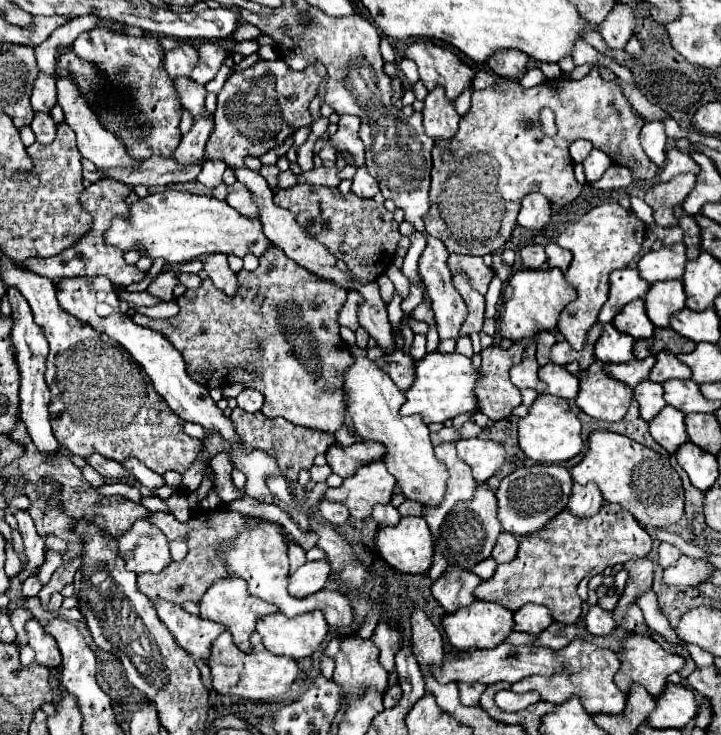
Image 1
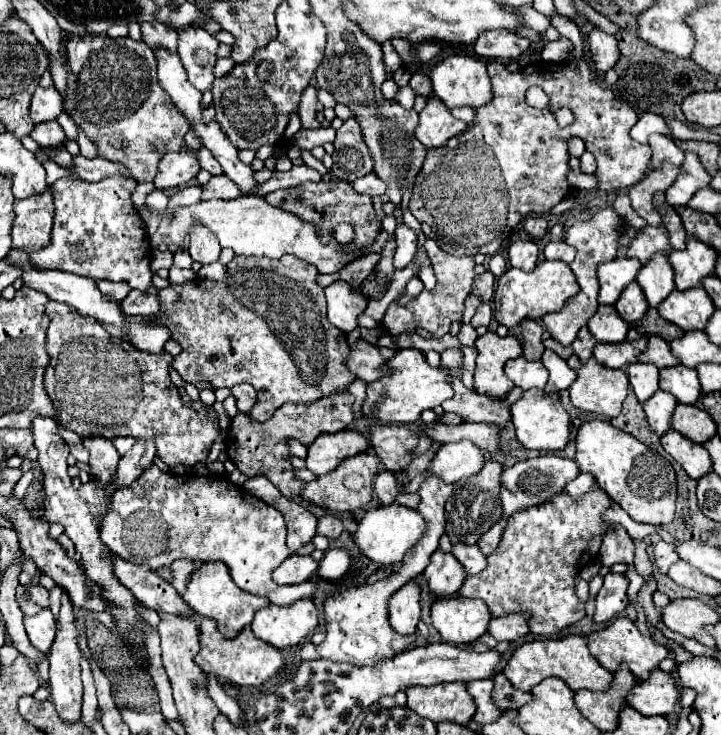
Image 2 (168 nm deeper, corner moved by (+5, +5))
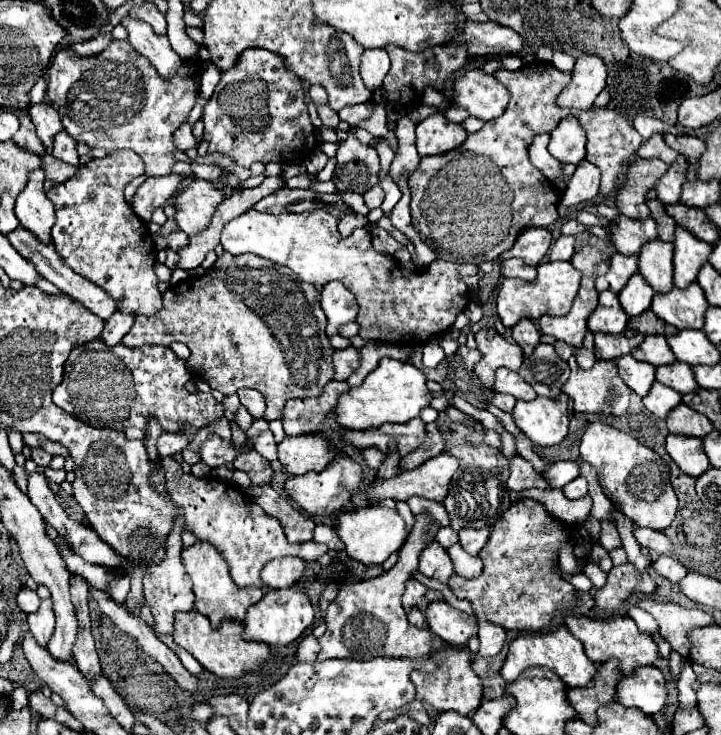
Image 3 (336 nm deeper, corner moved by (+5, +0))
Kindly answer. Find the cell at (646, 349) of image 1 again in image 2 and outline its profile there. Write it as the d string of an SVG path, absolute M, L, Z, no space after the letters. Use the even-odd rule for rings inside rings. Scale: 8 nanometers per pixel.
M649 308L647 314L629 328L627 338L637 340L639 336L653 336L653 334L671 342L673 338L681 338L685 332L679 326L673 326L671 322L663 320L655 308Z

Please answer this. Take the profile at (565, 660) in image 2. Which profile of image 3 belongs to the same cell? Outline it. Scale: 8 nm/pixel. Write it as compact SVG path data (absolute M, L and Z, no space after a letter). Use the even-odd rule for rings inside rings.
M559 627L553 633L535 633L535 635L519 635L515 641L509 645L509 655L505 659L505 665L501 669L501 675L507 683L513 683L515 679L521 677L523 671L531 667L547 667L555 675L561 677L561 681L567 687L587 687L595 675L597 675L597 665L587 659L583 645L579 639L575 639L567 627Z

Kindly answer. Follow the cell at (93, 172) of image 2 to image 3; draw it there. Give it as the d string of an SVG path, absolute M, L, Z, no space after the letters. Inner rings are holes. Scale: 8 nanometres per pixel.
M43 155L43 171L45 171L45 191L49 191L51 187L59 185L59 183L65 183L69 181L77 171L79 167L73 167L69 163L61 163L61 159L53 157L53 155Z

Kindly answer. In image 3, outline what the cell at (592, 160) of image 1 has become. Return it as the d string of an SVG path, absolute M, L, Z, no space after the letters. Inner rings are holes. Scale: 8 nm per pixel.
M581 161L569 179L569 185L561 197L561 203L565 207L571 207L593 199L597 191L599 191L599 169L589 161Z

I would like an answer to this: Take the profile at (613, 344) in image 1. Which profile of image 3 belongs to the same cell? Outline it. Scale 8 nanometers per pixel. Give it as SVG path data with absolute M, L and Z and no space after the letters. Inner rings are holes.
M603 291L599 295L599 305L589 317L589 331L591 333L605 333L605 335L619 335L627 327L627 315L617 299L615 293Z

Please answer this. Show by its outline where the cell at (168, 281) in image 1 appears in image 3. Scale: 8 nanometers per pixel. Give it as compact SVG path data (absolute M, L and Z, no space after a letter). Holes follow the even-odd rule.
M115 311L111 319L105 321L105 329L101 333L101 339L107 343L107 345L117 345L121 343L123 335L131 329L133 325L133 319L135 315L123 315L121 311Z

